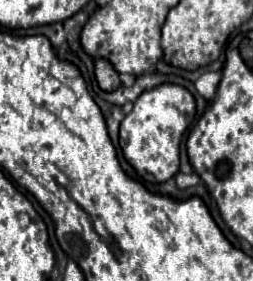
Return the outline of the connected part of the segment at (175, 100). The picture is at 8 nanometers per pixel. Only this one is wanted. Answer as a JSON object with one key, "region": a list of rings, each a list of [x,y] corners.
{"region":[[[161,84],[143,92],[133,110],[123,118],[119,132],[119,146],[125,160],[149,184],[163,184],[179,172],[179,146],[185,130],[195,118],[195,100],[183,86]]]}

